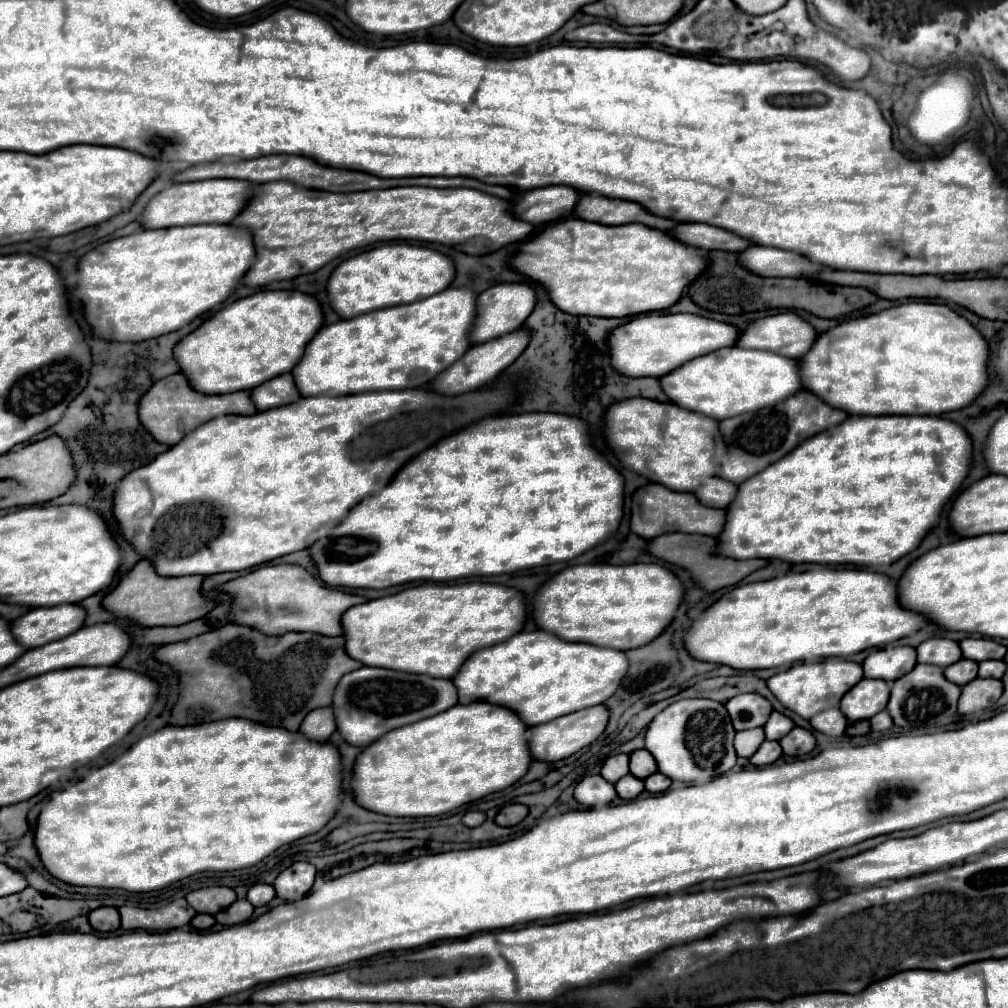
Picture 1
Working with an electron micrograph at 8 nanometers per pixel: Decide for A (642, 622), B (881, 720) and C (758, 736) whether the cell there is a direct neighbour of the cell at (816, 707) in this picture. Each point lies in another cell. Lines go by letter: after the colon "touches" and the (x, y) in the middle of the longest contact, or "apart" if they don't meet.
A: apart
B: apart
C: apart

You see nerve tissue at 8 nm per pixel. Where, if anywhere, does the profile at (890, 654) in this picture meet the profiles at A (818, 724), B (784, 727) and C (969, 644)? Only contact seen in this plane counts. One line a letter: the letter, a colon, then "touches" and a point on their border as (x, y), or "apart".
A: apart
B: apart
C: apart

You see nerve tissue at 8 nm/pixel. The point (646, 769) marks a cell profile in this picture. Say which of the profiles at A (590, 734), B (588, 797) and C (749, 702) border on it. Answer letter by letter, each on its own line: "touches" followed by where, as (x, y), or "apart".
A: apart
B: apart
C: apart

